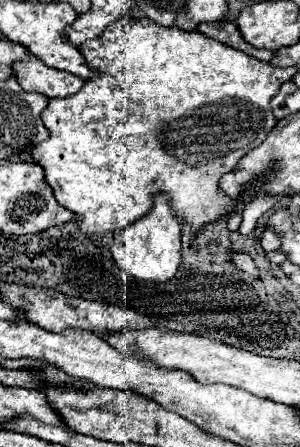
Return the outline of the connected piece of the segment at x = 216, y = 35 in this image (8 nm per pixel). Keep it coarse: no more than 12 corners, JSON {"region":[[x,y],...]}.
{"region":[[232,22],[200,24],[208,38],[268,62],[272,50],[252,48]]}

